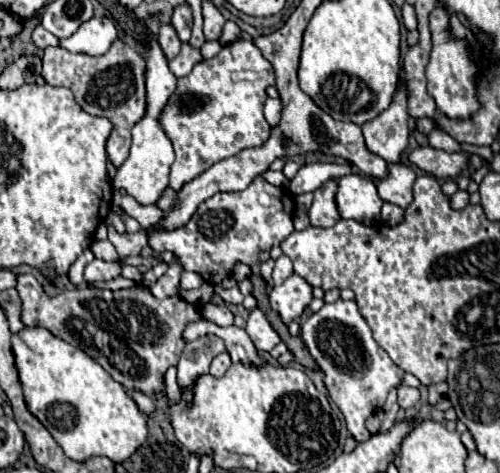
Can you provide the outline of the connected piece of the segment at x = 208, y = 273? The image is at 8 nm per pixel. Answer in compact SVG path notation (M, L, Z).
M261 175L255 177L251 185L239 193L215 193L197 207L187 225L173 231L153 230L155 223L164 215L156 205L139 205L131 195L121 195L117 189L113 191L113 203L125 215L141 223L155 253L163 253L165 249L175 253L185 271L199 273L209 285L219 285L225 277L229 277L235 263L245 263L251 269L257 269L259 253L269 251L271 247L279 245L289 233L293 233L293 195L283 187L267 183Z

